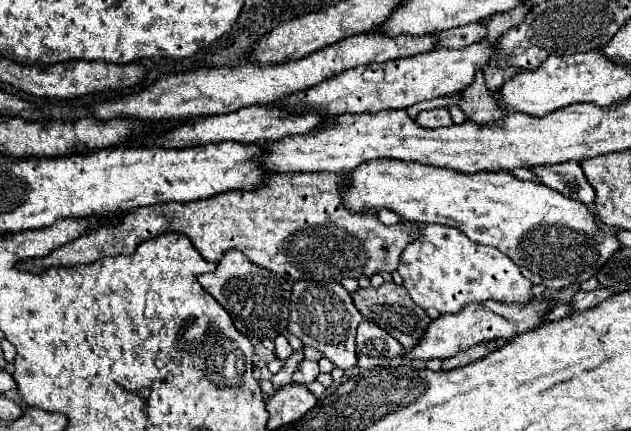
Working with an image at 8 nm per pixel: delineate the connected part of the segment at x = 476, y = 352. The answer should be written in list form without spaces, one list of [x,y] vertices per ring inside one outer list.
[[[492,339],[492,341],[486,341],[486,343],[474,345],[474,347],[470,347],[470,349],[466,349],[466,351],[456,353],[454,357],[446,359],[446,361],[442,363],[442,369],[448,371],[448,369],[456,369],[456,367],[462,367],[462,365],[474,363],[474,361],[486,357],[490,351],[494,351],[494,349],[498,349],[498,347],[504,347],[506,343],[508,343],[506,339]]]

